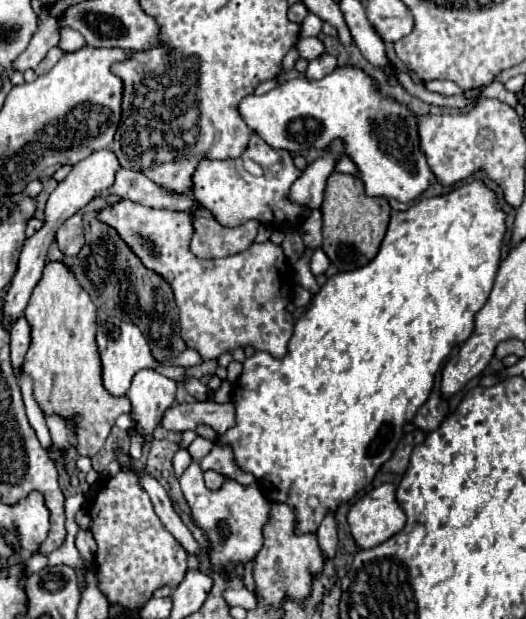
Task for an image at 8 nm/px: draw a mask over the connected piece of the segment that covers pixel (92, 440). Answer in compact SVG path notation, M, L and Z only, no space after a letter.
M49 262L43 270L39 284L33 290L33 296L27 304L27 308L25 308L25 318L31 324L31 348L25 356L23 370L33 380L33 398L45 416L57 414L73 426L75 448L77 448L79 456L91 458L101 450L117 416L131 414L131 404L129 404L127 396L117 398L117 396L111 396L103 388L101 360L97 356L97 340L95 340L95 332L97 332L95 304L91 302L89 294L77 284L75 276L61 262Z

